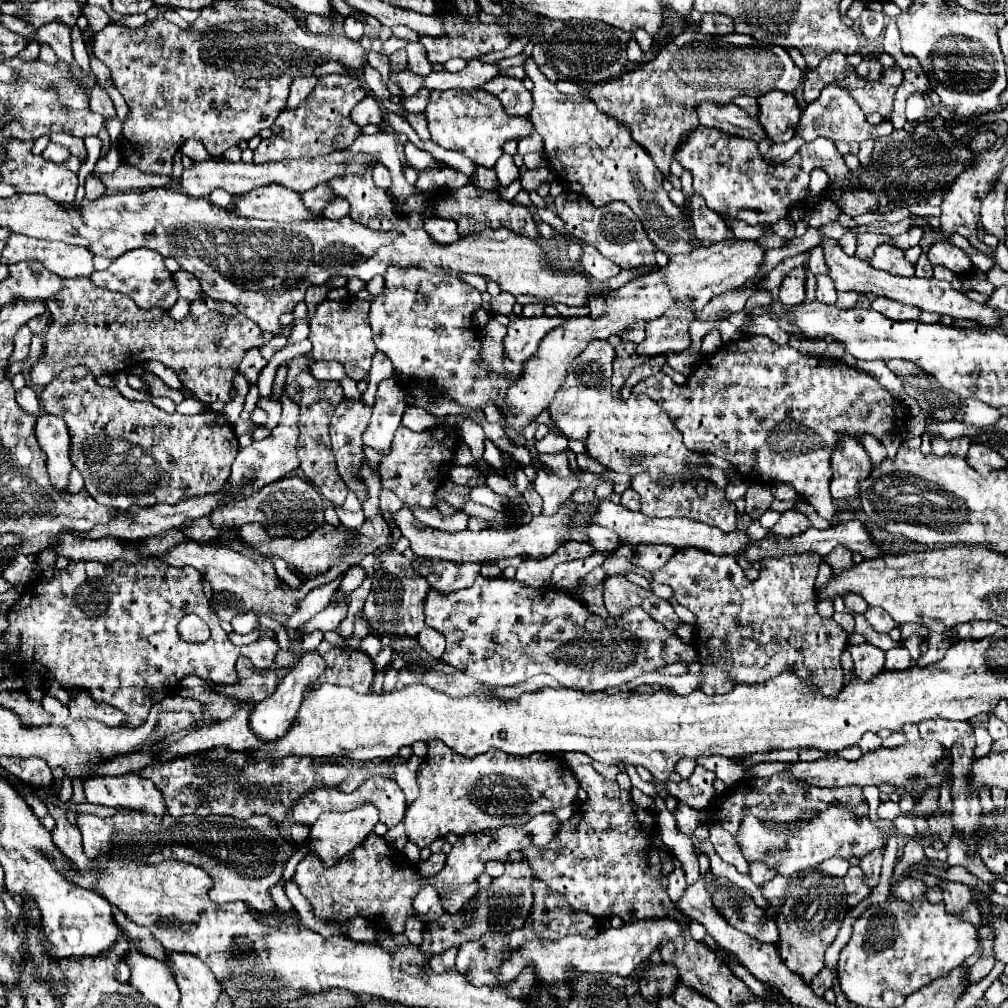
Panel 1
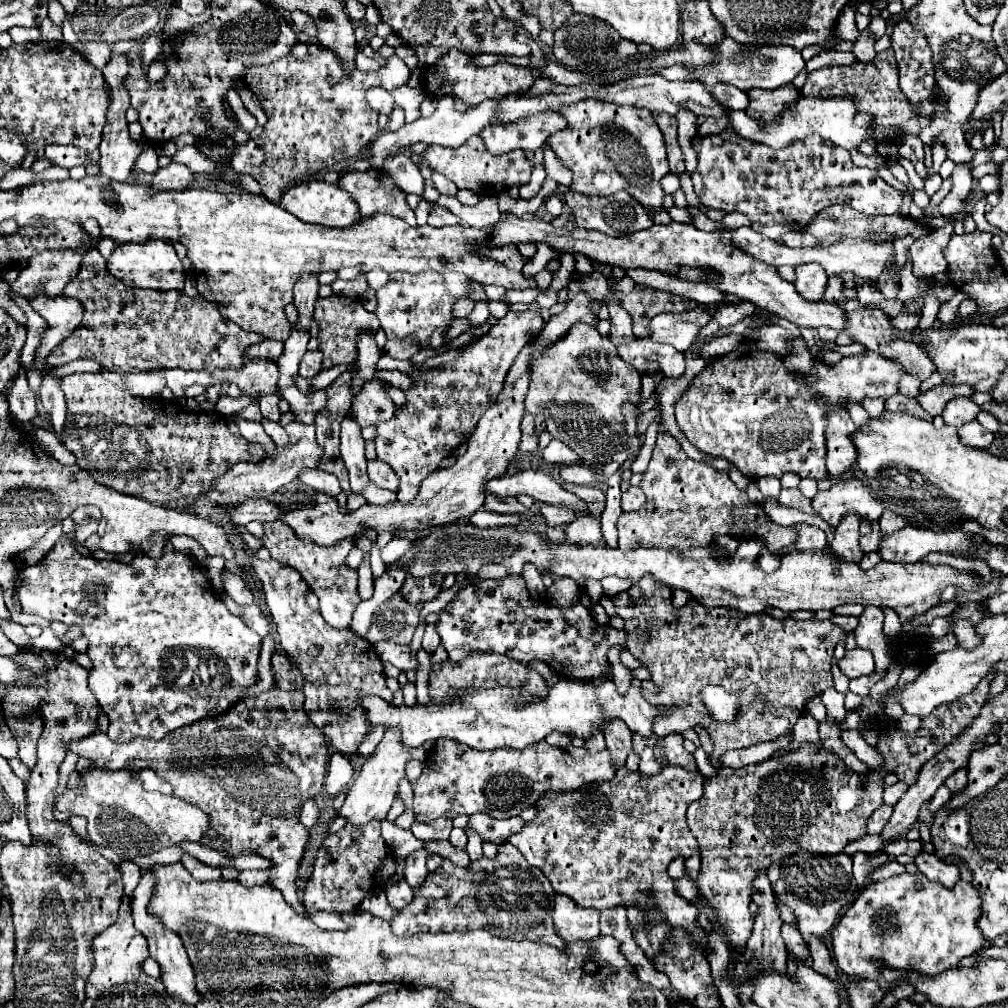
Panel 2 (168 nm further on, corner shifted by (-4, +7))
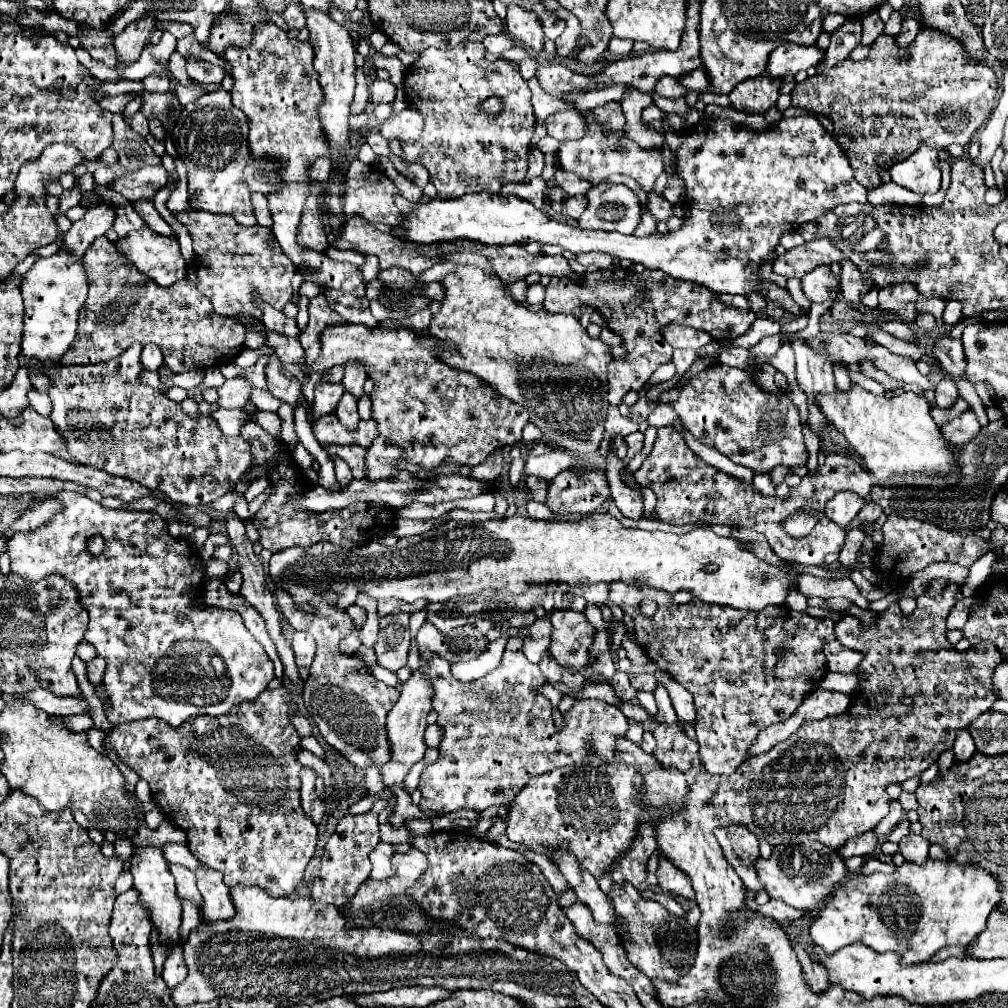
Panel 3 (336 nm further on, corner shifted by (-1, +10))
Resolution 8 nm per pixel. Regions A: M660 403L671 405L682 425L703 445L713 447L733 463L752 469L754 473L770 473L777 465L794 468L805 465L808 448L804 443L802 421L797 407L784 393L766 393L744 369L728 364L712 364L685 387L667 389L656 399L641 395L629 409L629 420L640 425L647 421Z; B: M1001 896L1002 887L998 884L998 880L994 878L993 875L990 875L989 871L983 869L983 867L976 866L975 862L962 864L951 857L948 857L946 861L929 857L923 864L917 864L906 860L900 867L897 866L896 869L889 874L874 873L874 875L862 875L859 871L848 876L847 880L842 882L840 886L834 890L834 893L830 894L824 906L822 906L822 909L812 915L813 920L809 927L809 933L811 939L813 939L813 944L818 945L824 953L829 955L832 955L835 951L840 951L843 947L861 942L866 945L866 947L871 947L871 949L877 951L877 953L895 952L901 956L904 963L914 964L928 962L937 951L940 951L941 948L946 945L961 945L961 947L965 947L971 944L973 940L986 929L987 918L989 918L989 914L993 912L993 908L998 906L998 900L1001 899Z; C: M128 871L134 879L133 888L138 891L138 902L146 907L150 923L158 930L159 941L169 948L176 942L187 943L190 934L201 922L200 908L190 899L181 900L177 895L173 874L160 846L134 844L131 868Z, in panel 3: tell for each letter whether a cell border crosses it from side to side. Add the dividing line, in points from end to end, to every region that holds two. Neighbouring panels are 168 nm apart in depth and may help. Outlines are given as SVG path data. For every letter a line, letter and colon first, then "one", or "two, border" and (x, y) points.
A: one
B: one
C: two, border (181, 900), (179, 935), (182, 940)

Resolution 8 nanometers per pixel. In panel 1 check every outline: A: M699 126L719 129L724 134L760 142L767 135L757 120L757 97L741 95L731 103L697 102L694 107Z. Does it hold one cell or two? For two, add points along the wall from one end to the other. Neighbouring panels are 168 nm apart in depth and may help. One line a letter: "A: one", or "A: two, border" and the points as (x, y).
A: two, border (731, 102), (750, 116), (756, 118)

